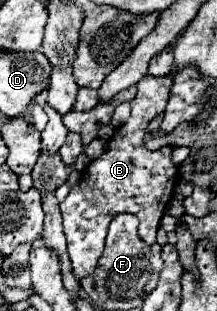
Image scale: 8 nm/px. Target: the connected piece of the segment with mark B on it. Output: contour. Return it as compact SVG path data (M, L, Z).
M172 74L144 76L136 84L138 94L130 102L132 114L128 122L118 128L114 138L110 138L110 148L100 158L88 164L88 168L82 172L78 186L74 186L66 196L66 200L60 204L64 234L68 240L68 254L77 280L81 280L95 270L104 250L104 236L108 232L108 224L120 212L130 212L138 216L140 238L146 244L156 242L156 230L160 226L162 214L166 212L174 196L180 170L172 162L174 146L162 146L152 152L144 146L142 138L150 124L150 116L158 116L164 112L170 86L172 86Z

